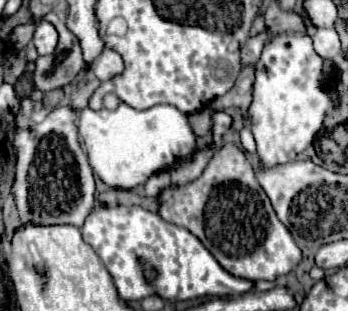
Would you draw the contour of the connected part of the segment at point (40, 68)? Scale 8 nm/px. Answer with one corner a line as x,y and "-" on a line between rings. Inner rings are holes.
53,18
53,26
59,32
59,44
53,54
37,58
37,68
33,74
35,86
43,92
71,84
85,68
83,50
77,36
63,24
61,18

